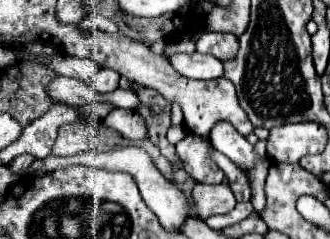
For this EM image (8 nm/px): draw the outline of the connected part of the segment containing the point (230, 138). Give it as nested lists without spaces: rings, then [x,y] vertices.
[[[218,122],[208,138],[218,152],[228,156],[244,172],[250,172],[262,160],[262,156],[254,152],[254,146],[242,134],[238,134],[232,124]]]

